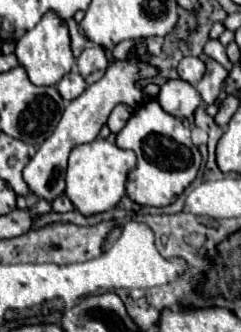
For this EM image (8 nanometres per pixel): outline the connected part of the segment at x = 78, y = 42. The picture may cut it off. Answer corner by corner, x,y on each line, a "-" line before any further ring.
71,18
67,21
70,40
71,40
71,49
74,52
74,56
80,56
84,46
86,46
86,38
80,34
78,24
74,22
74,19

